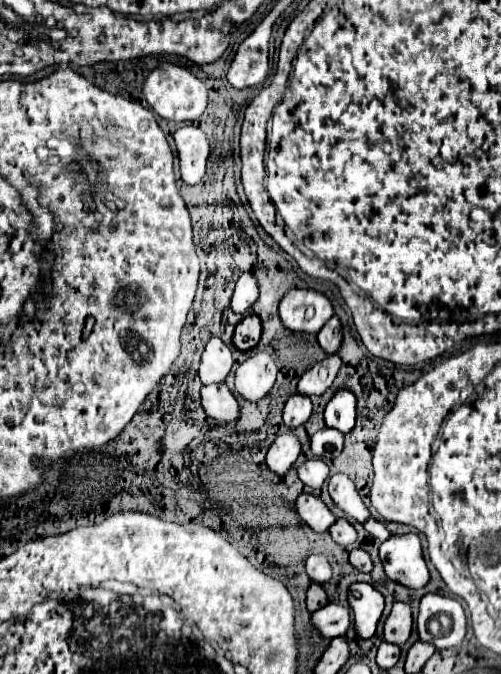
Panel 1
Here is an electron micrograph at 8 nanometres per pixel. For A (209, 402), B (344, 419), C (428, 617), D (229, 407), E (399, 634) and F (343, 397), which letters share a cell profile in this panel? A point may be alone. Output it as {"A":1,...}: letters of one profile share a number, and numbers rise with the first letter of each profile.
{"A":1,"B":2,"C":3,"D":1,"E":4,"F":2}

